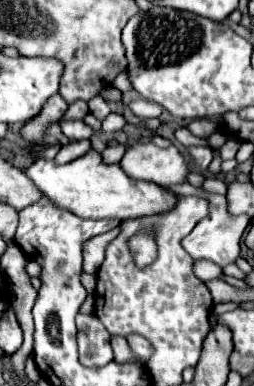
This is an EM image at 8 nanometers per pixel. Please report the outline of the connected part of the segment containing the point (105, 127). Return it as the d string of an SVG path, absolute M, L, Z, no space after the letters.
M110 113L104 121L102 121L102 129L98 133L114 133L120 131L124 127L124 117L120 113Z

